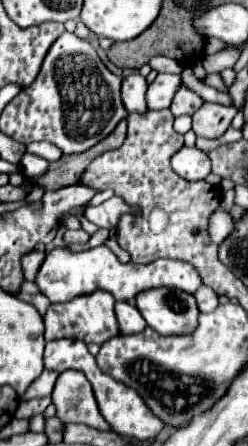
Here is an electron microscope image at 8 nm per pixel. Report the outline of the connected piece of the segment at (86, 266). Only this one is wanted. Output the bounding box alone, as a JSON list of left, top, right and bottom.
[35,245,203,303]

